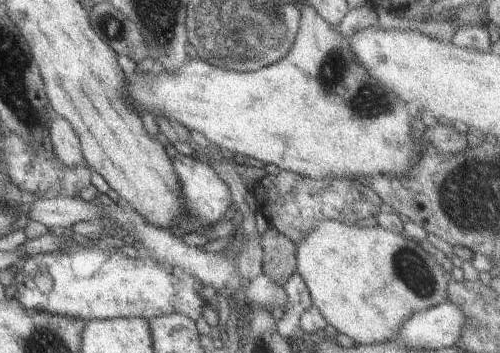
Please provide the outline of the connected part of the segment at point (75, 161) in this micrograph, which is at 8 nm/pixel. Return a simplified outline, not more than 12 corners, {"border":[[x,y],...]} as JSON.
{"border":[[68,120],[49,123],[52,151],[66,167],[82,167],[80,140]]}

